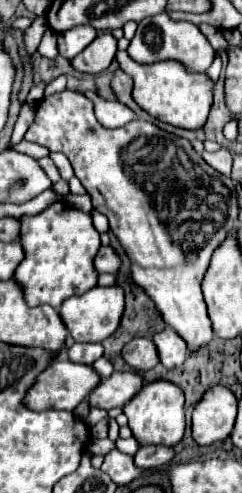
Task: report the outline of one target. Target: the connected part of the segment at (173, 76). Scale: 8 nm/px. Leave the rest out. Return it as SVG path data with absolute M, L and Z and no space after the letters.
M117 50L115 58L126 74L134 76L132 98L146 114L184 130L198 130L206 124L212 106L212 82L206 74L188 74L184 66L178 66L176 62L156 62L152 66L138 66L138 62L132 60L126 50Z

